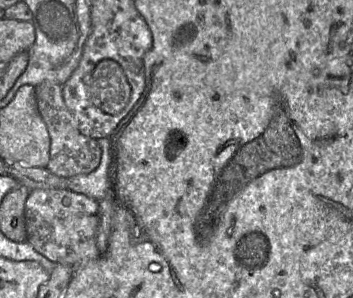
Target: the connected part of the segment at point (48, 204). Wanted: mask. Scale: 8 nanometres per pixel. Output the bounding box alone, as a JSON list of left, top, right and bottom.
[25,189,102,268]

